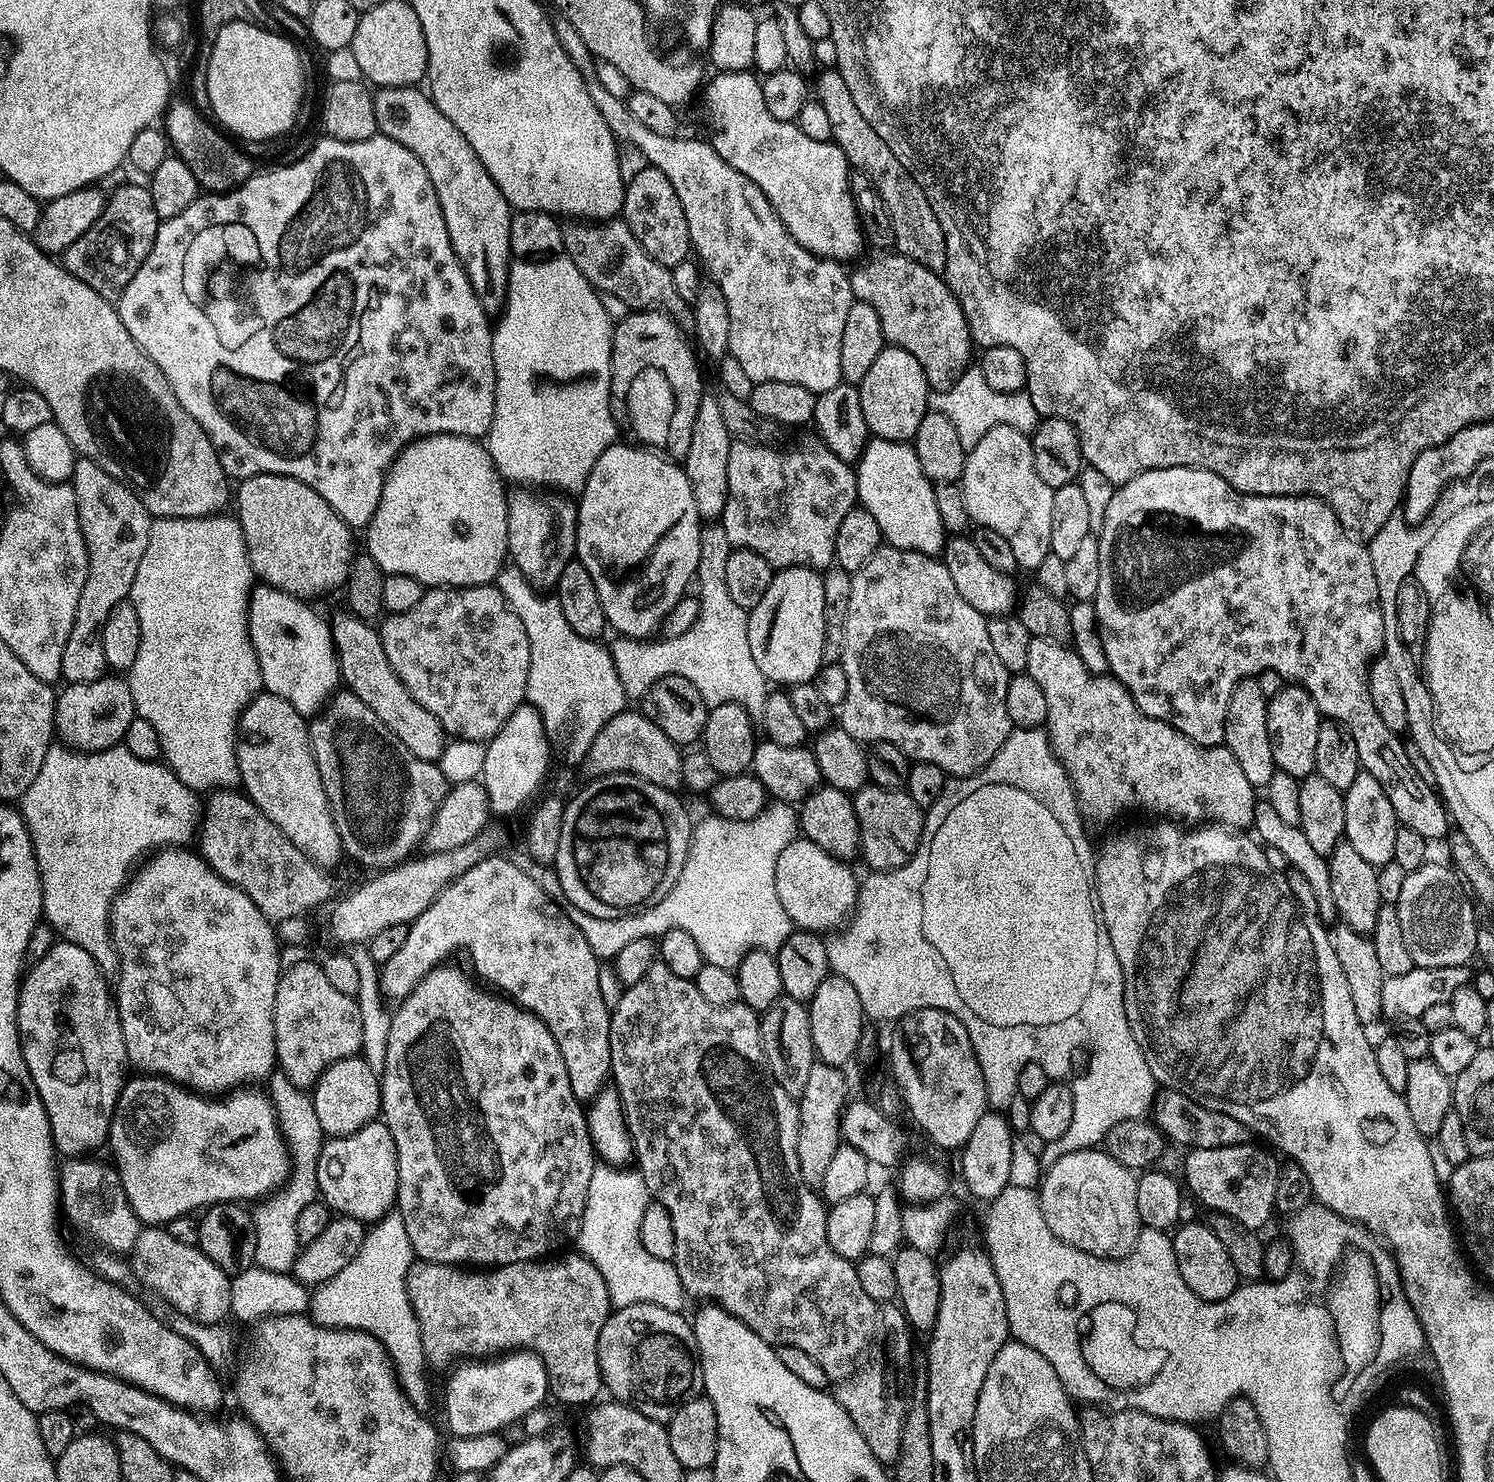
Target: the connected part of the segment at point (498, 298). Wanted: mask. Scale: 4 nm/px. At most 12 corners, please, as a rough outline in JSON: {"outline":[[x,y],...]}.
{"outline":[[416,86],[372,97],[379,135],[430,174],[484,311],[508,297],[514,212]]}

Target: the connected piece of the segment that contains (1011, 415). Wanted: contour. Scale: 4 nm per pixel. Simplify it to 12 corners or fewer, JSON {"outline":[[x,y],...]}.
{"outline":[[969,367],[928,393],[948,412],[962,446],[978,446],[994,426],[1035,432],[1042,417],[1027,391],[999,392]]}

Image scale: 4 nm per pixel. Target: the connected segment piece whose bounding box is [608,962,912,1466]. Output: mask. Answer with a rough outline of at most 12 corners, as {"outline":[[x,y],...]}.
{"outline":[[654,962],[611,1009],[689,1297],[895,1465],[912,1344],[826,1238],[761,1017]]}

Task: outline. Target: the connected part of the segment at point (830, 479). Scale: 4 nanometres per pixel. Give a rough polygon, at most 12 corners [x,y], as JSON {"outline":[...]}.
{"outline":[[733,439],[722,523],[773,569],[824,570],[856,473],[819,439]]}

